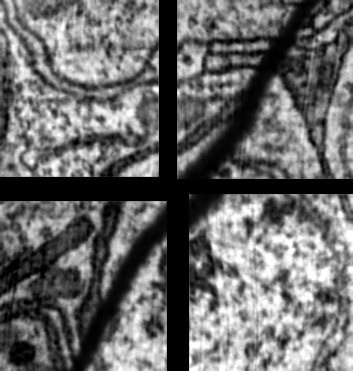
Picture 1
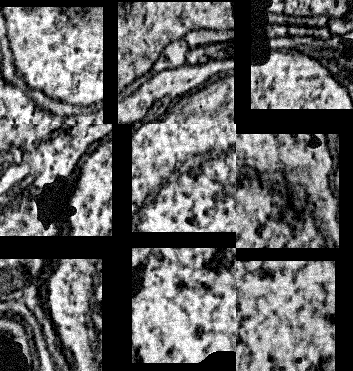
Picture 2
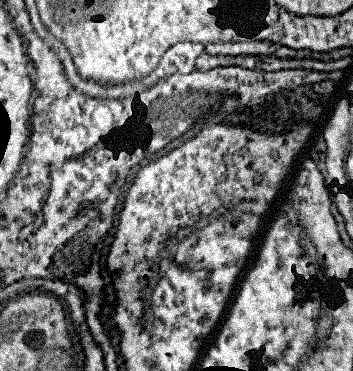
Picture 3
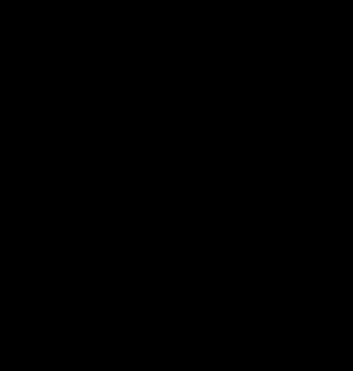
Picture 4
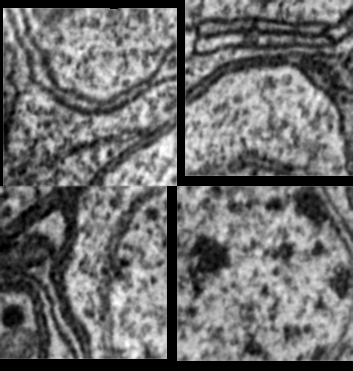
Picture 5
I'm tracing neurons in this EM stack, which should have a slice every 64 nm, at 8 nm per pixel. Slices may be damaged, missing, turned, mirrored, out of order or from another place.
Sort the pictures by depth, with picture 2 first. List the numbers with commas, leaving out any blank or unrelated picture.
2, 5, 1, 3

